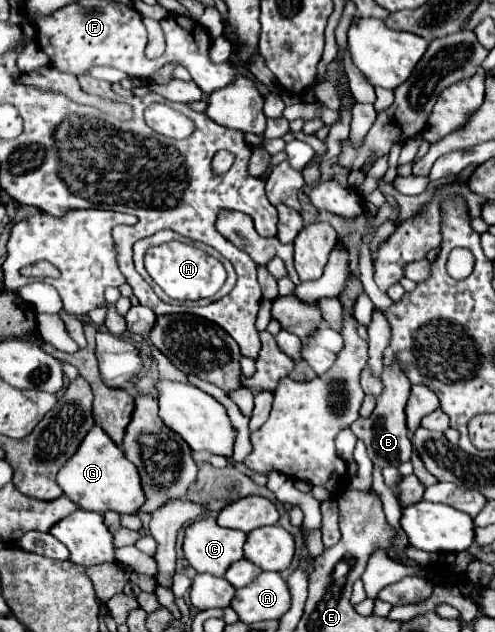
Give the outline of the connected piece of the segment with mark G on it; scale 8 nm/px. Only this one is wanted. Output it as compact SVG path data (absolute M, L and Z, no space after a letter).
M97 425L87 433L75 457L71 457L67 465L59 471L57 483L63 489L63 495L67 495L73 503L77 503L77 507L83 511L95 511L95 513L115 511L115 513L137 515L139 507L145 501L135 465Z

